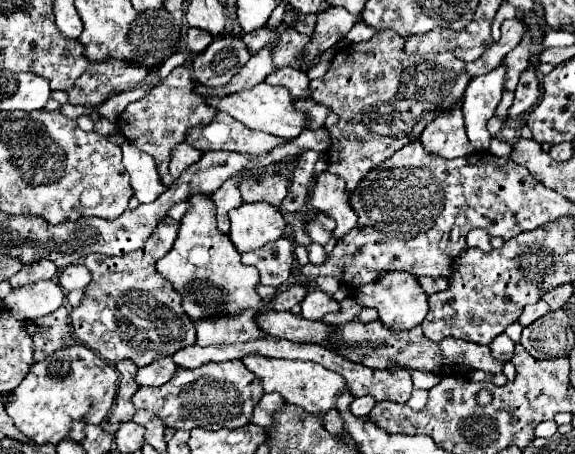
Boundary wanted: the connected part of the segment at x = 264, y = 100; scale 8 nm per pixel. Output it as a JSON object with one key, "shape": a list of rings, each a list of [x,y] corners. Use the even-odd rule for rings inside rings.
{"shape":[[[262,82],[258,86],[252,86],[252,88],[246,88],[242,92],[226,94],[222,98],[206,94],[204,102],[210,104],[210,106],[216,106],[222,112],[228,112],[232,118],[246,124],[248,128],[262,130],[262,132],[268,132],[268,134],[274,134],[274,136],[280,136],[280,138],[286,138],[286,140],[296,138],[308,126],[306,116],[292,106],[290,92],[286,88],[282,88],[282,86],[270,86],[266,82]]]}

